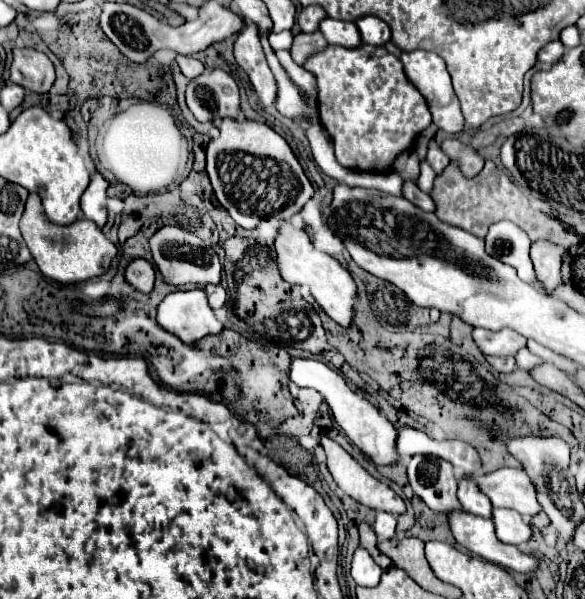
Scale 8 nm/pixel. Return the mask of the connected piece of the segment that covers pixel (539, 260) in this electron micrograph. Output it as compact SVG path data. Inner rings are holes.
M538 241L532 243L530 257L534 263L536 279L542 283L546 291L554 291L560 287L560 263L562 263L562 247L550 243L550 241Z

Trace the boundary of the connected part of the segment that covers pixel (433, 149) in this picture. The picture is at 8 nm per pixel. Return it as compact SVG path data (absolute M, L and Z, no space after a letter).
M432 141L430 143L430 147L428 147L428 163L430 163L430 167L436 171L436 175L440 175L442 171L444 171L444 167L450 163L450 159L442 153L442 149L436 145L436 141Z

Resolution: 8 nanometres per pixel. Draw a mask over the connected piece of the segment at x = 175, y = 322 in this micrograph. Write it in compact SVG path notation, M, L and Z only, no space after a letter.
M202 289L176 291L166 295L166 299L158 305L156 321L168 333L176 335L188 345L210 333L222 331L222 323L210 309Z

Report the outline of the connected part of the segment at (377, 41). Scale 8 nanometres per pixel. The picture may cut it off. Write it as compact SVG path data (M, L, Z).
M362 17L362 19L356 19L356 27L362 35L362 43L368 43L368 45L384 45L390 41L390 27L378 19L378 17Z

